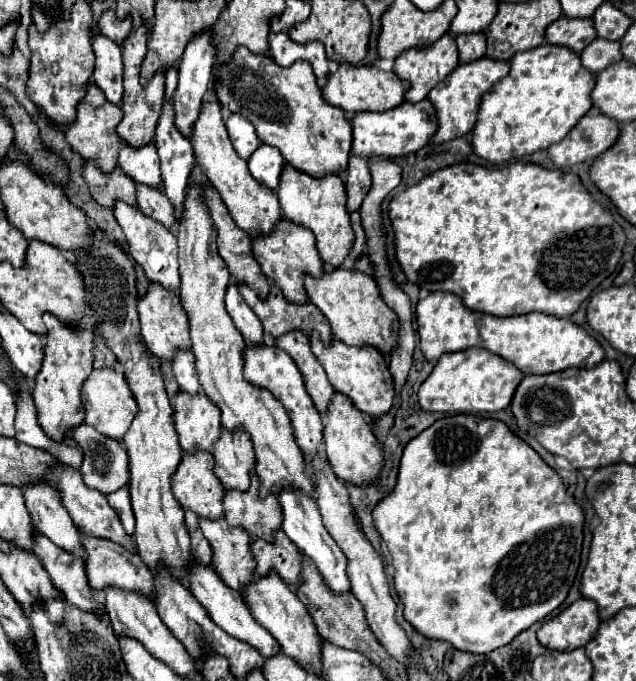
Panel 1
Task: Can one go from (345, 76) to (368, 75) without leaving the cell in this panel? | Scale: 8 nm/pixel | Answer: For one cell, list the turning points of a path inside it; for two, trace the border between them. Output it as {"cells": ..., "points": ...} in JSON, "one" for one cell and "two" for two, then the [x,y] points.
{"cells":"one","points":[[352,86],[366,78]]}

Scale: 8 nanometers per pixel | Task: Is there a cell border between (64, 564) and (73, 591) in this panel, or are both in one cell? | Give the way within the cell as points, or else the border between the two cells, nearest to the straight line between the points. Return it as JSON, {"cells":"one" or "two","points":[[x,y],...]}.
{"cells":"one","points":[[65,578]]}

